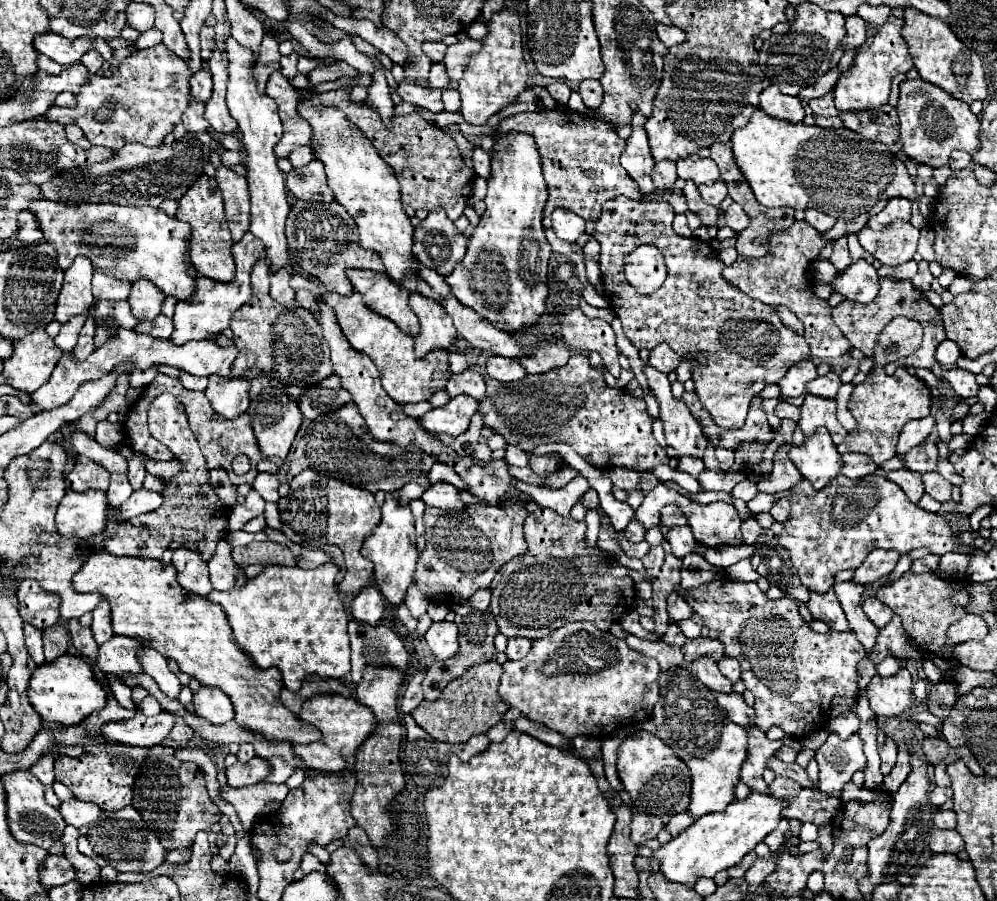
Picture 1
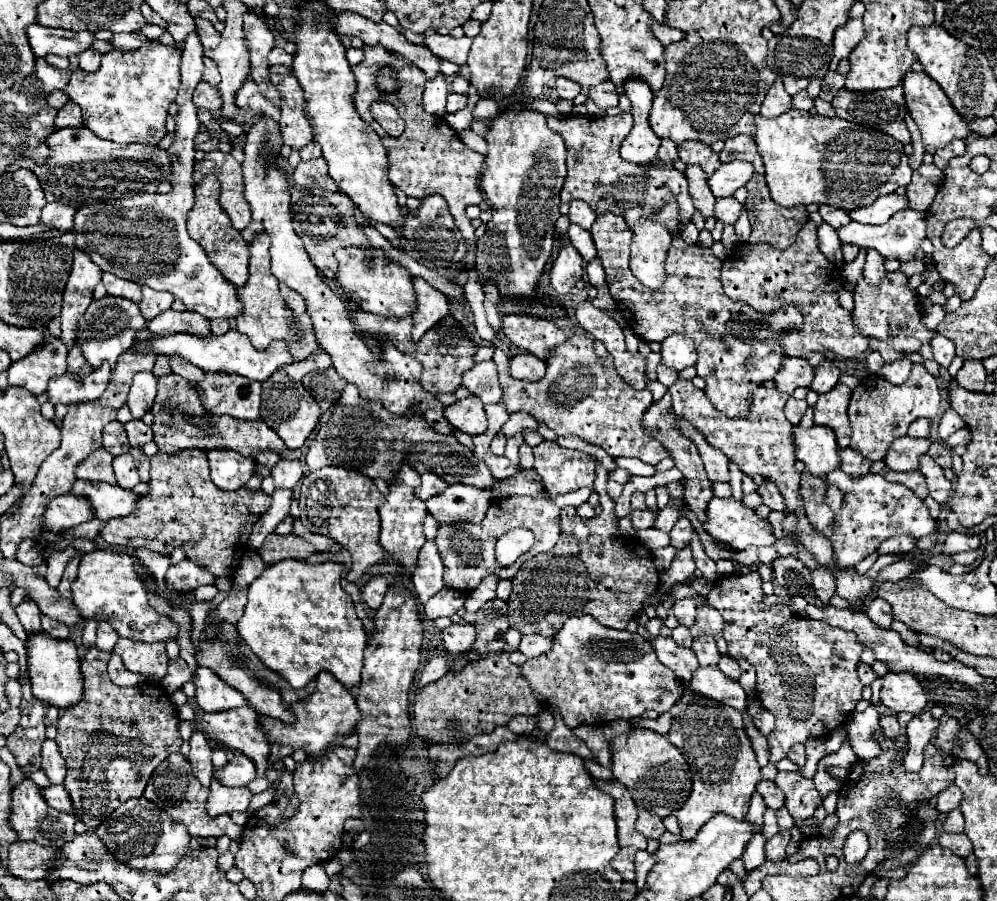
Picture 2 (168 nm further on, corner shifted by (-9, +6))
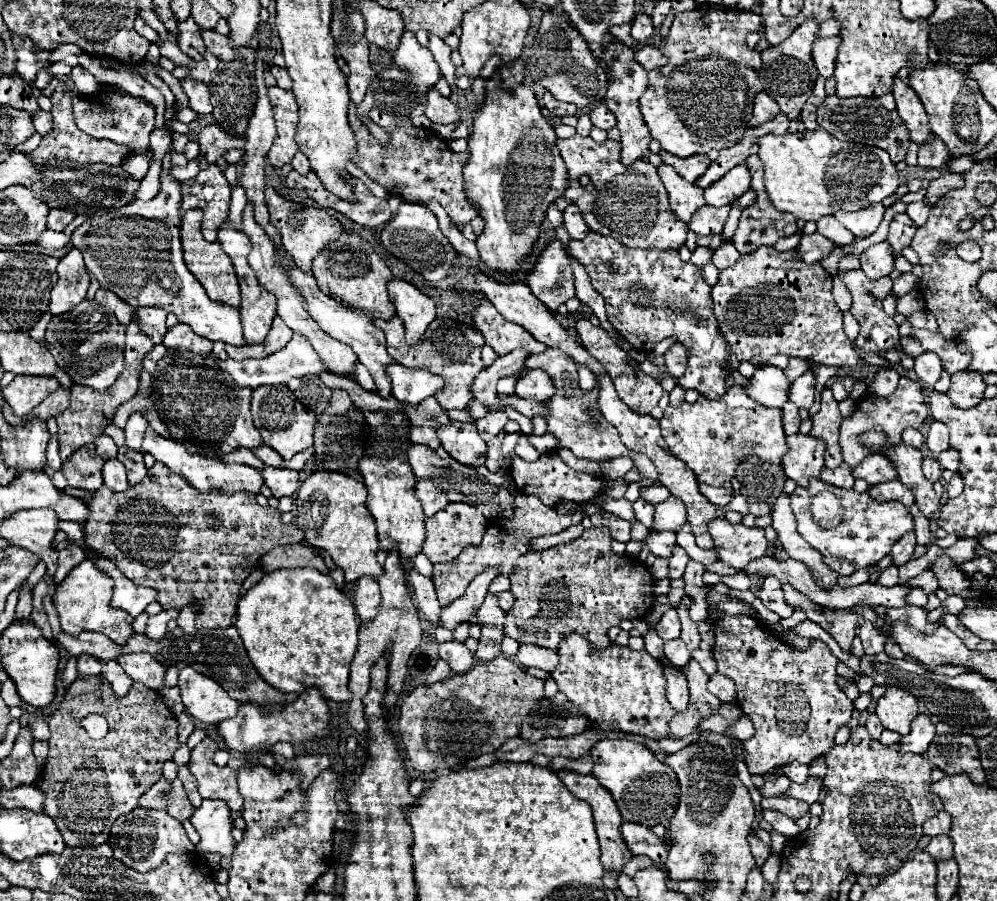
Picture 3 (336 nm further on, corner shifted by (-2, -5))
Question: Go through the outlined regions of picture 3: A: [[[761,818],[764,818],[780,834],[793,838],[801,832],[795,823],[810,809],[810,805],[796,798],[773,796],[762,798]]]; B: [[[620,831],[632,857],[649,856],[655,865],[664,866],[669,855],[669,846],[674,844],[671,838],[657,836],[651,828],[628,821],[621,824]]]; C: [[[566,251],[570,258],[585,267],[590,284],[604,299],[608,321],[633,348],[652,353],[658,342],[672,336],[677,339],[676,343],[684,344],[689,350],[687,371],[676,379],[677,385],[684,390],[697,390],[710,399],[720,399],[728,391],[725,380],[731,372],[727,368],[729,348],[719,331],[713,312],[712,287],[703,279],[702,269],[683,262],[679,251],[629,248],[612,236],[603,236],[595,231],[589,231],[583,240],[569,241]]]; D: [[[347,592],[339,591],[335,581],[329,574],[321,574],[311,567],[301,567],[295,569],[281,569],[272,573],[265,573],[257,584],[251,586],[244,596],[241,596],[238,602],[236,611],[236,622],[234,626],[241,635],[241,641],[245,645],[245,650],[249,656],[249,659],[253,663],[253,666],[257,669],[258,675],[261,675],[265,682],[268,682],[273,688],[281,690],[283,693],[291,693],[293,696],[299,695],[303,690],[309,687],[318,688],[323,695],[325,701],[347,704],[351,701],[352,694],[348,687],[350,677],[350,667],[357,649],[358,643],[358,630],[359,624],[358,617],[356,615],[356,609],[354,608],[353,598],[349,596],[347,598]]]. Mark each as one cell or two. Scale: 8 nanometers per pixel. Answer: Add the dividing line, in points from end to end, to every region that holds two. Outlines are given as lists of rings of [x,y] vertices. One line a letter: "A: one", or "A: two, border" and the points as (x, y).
A: two, border (762, 810), (775, 809), (794, 821)
B: one
C: one
D: one

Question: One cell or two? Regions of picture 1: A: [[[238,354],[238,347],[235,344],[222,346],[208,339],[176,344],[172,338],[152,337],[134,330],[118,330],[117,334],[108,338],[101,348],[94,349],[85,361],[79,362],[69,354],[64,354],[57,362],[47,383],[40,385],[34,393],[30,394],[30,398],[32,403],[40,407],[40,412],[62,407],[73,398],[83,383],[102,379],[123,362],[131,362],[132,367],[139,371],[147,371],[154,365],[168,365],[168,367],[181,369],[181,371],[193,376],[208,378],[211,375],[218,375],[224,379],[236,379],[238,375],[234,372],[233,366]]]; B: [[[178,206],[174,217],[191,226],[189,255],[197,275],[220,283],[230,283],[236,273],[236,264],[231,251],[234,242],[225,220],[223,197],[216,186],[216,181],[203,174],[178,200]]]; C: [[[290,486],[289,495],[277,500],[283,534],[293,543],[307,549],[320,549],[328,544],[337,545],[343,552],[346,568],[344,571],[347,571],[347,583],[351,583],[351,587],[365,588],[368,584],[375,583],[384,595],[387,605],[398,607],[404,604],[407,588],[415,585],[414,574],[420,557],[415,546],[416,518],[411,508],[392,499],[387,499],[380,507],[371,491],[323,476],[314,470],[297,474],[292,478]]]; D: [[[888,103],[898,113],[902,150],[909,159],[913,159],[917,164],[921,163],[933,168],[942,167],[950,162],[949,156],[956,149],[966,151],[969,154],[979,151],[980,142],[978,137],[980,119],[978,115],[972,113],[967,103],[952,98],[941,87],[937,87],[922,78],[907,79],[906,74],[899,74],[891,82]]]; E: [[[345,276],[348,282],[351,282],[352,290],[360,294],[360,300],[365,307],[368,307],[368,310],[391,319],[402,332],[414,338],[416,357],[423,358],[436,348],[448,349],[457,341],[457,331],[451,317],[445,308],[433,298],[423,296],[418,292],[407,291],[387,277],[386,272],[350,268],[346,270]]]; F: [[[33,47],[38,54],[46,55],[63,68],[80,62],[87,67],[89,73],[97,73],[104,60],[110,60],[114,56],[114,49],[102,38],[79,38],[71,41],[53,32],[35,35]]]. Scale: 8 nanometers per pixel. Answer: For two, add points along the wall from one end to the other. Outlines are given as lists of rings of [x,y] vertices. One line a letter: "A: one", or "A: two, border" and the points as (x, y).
A: one
B: one
C: two, border (382, 507), (378, 522), (363, 539), (359, 551), (373, 564), (373, 582)
D: two, border (905, 77), (899, 84), (896, 109)
E: two, border (410, 292), (408, 304), (414, 312), (418, 323), (418, 330), (414, 338)
F: two, border (103, 60), (95, 50), (90, 49), (80, 61)

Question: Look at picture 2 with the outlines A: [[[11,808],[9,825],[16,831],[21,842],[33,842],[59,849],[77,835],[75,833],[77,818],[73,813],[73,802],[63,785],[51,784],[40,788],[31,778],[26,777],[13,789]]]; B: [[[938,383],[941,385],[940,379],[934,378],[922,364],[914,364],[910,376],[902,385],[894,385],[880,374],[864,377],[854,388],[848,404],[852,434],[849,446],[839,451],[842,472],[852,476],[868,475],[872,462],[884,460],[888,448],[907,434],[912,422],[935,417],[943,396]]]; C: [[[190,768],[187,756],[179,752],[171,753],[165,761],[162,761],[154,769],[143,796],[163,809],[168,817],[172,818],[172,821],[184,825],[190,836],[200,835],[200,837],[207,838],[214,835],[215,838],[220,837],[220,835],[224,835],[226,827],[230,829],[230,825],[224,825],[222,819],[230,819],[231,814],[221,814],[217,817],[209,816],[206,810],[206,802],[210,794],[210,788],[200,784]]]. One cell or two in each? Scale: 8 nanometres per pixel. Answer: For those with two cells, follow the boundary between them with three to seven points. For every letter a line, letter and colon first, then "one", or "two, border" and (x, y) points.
A: two, border (43, 788), (43, 797), (50, 806), (72, 813)
B: two, border (849, 446), (861, 454), (872, 461)
C: one

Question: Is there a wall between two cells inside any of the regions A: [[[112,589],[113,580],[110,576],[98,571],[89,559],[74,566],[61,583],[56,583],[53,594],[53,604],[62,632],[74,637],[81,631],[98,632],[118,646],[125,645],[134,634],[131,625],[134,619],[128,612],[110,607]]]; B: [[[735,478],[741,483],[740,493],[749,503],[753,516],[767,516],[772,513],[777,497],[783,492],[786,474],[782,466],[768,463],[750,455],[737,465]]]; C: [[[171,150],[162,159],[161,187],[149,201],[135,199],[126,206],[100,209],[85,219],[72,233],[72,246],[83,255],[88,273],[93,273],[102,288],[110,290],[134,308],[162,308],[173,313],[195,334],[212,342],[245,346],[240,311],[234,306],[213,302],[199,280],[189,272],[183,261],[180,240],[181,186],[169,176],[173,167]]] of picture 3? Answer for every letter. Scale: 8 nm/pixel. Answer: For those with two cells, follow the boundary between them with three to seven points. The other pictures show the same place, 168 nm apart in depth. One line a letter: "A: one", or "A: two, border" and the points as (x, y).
A: one
B: one
C: one

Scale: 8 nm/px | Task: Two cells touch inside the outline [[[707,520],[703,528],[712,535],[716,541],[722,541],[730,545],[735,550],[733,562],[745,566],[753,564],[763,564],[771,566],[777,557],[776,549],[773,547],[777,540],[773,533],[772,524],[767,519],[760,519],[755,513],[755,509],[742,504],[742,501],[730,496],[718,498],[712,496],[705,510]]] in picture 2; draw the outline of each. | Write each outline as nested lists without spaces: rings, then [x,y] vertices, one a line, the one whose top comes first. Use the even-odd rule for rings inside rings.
[[[712,496],[705,510],[707,520],[703,528],[712,535],[716,541],[722,541],[730,545],[735,551],[746,549],[750,546],[773,546],[777,540],[773,533],[772,524],[767,519],[760,519],[755,513],[755,509],[742,504],[742,501],[730,496],[718,498]]]
[[[750,546],[746,549],[735,551],[733,562],[745,566],[753,564],[763,564],[771,566],[775,559],[779,557],[773,546]]]

